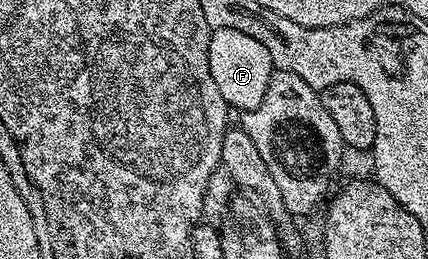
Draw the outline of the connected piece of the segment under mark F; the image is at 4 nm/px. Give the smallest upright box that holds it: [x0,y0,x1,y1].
[207,28,276,113]

